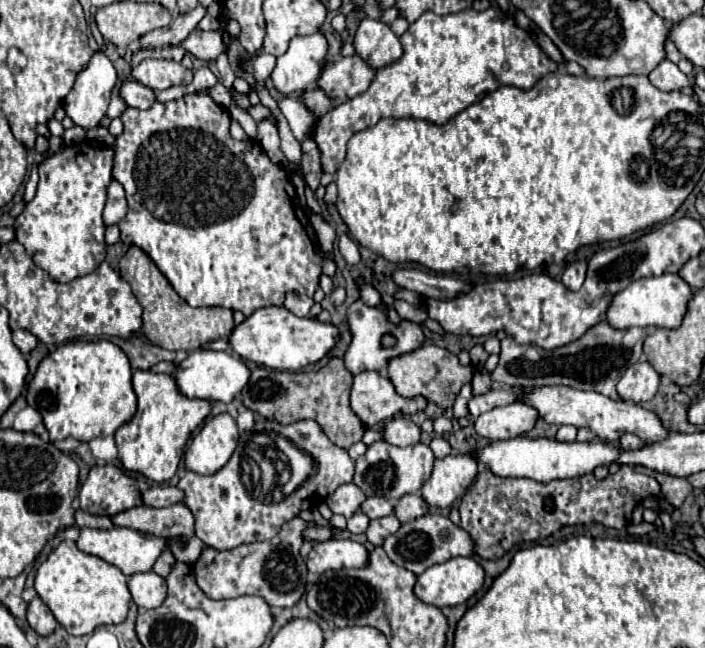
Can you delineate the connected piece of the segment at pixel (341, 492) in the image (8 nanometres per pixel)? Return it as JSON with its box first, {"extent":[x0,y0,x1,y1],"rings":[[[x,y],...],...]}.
{"extent":[327,483,365,519],"rings":[[[345,483],[345,485],[337,487],[337,491],[333,495],[329,495],[327,505],[331,507],[333,513],[339,513],[349,519],[357,511],[361,511],[363,501],[365,501],[365,493],[355,483]]]}

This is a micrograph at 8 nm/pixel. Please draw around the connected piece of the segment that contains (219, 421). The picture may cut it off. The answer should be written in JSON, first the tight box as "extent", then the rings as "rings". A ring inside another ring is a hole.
{"extent":[185,413,239,475],"rings":[[[221,413],[209,419],[191,439],[185,451],[185,467],[199,475],[217,473],[233,455],[239,431],[231,415]]]}

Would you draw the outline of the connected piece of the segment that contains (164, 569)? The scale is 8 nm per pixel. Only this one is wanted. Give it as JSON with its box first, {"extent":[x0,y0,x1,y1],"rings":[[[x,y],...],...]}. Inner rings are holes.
{"extent":[153,551,175,577],"rings":[[[163,551],[161,557],[157,559],[157,563],[153,565],[153,571],[155,571],[157,575],[161,575],[161,577],[167,577],[169,571],[173,569],[173,565],[175,565],[175,557],[173,557],[173,553],[171,553],[171,551]]]}

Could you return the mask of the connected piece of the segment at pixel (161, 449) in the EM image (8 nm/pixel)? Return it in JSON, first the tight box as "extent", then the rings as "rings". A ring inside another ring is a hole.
{"extent":[115,371,211,483],"rings":[[[135,371],[133,389],[137,393],[139,407],[133,419],[121,425],[115,433],[119,459],[127,471],[137,471],[151,481],[165,483],[175,475],[191,433],[211,413],[211,403],[205,399],[185,397],[177,387],[175,377],[165,373]]]}

